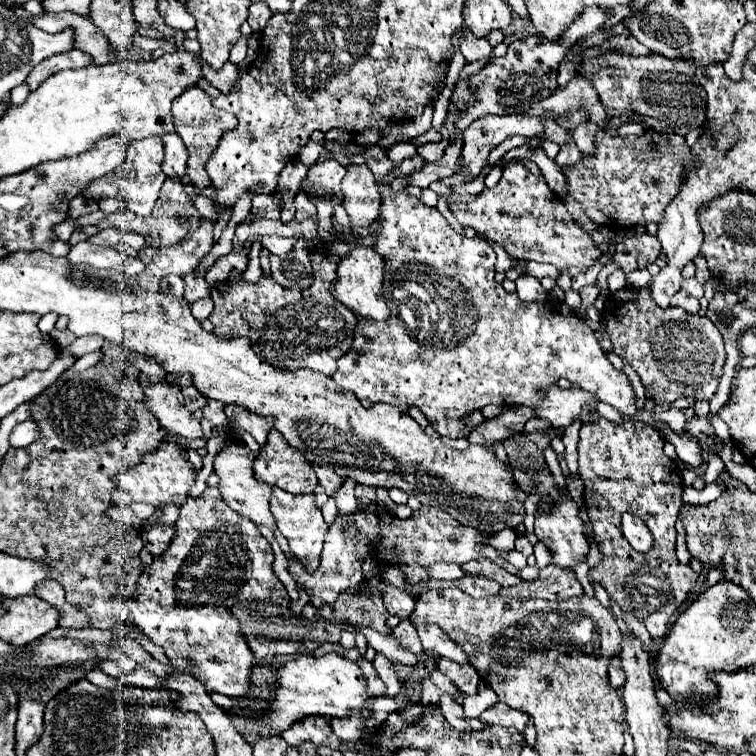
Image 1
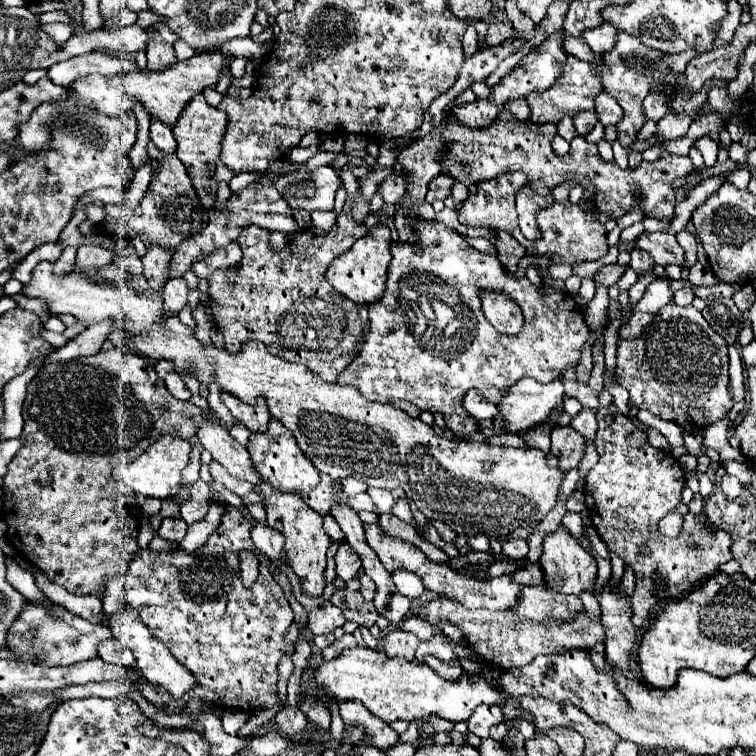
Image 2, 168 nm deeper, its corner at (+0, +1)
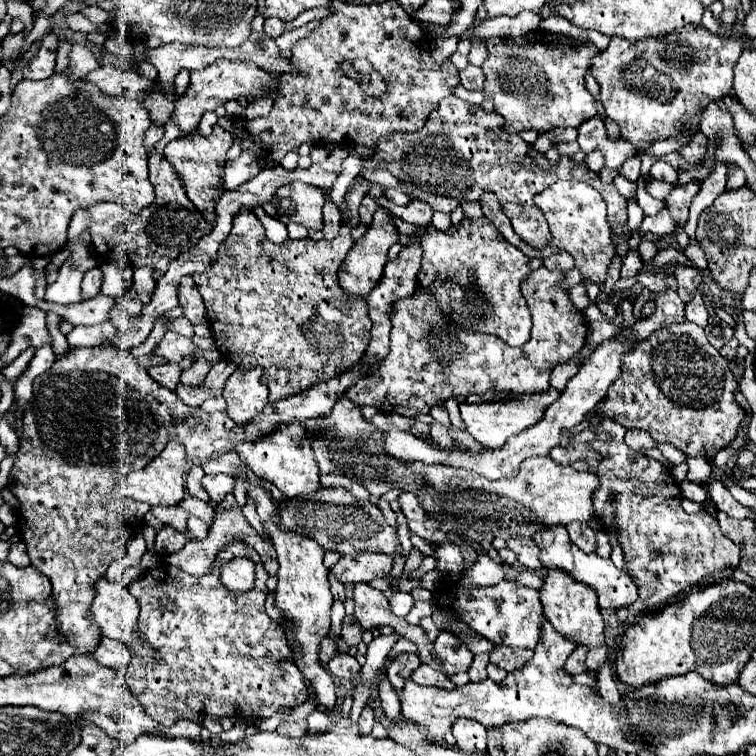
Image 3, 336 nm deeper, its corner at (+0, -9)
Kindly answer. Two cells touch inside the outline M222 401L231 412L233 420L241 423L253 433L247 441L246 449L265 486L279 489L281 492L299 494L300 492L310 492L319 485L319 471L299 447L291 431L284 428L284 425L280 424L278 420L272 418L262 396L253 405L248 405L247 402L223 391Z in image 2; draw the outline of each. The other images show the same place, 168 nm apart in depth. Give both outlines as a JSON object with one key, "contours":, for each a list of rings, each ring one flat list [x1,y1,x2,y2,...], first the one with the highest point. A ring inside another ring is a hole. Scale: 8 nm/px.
{"contours":[[[222,392,222,401,231,412,233,420,244,425,252,433,265,433,272,415,262,396,253,405]],[[275,418,269,420,265,433,253,433,247,441,246,449,253,459,265,486,279,489,281,492,310,492,320,483,320,475,317,468,307,458,307,454,299,447,297,440,289,429,284,428]]]}

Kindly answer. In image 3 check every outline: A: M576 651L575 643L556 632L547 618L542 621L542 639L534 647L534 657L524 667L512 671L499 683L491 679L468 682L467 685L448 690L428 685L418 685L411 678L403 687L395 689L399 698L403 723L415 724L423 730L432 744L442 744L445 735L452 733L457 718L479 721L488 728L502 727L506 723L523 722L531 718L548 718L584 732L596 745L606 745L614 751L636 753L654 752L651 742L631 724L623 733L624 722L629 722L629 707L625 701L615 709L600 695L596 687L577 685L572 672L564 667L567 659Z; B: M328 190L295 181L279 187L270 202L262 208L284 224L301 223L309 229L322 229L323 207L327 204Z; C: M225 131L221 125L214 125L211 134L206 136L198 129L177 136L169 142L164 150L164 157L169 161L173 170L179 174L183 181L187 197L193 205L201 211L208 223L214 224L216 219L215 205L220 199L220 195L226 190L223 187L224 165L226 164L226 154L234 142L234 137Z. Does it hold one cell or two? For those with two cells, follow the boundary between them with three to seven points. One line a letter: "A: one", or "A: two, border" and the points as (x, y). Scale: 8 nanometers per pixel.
A: one
B: one
C: one

